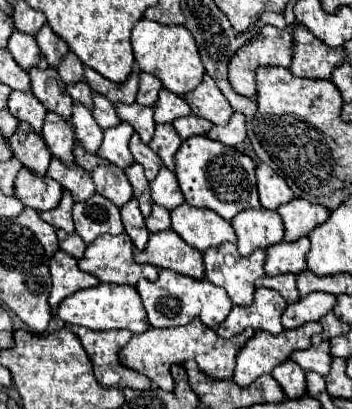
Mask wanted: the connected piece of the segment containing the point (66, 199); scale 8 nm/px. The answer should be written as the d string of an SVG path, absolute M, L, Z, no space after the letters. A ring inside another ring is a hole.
M68 191L62 193L62 199L58 203L56 209L52 211L42 211L40 217L50 223L52 227L56 229L64 229L66 233L74 233L74 221L72 221L72 205L74 205L74 199Z

